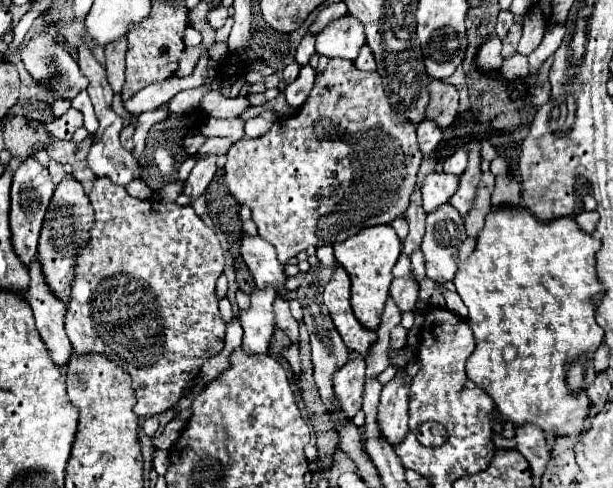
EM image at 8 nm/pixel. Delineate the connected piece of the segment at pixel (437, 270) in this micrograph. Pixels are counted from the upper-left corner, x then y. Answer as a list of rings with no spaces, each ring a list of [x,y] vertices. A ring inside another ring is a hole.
[[[446,203],[426,219],[426,235],[422,241],[422,253],[426,259],[426,275],[432,281],[452,281],[456,273],[456,261],[450,259],[454,249],[462,241],[462,217]]]

